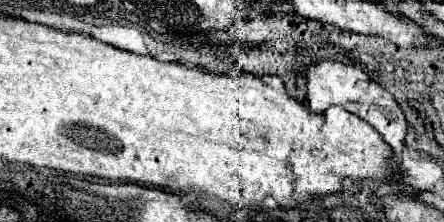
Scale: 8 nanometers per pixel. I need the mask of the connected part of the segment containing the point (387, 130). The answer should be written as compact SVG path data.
M322 59L316 63L306 61L302 65L302 75L306 77L306 97L308 97L310 109L314 113L324 113L330 105L340 105L346 111L358 115L360 119L368 121L382 135L382 139L394 149L394 161L400 163L408 123L406 123L406 117L404 117L400 105L386 89L382 89L378 83L370 81L368 75L360 67L344 65L344 63L330 61L330 59Z

